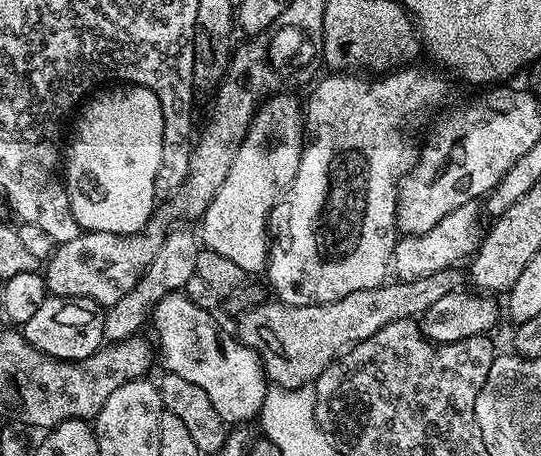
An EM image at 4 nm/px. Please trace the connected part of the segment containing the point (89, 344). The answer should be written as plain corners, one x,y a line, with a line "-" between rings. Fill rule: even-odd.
51,295
41,305
41,309
37,309
37,313
33,313
33,317
29,317
29,321
22,324
21,330
29,341
29,345
33,345
43,355
48,355
54,359
84,359
104,346
103,312
104,308
100,307
99,304
93,302
91,299

